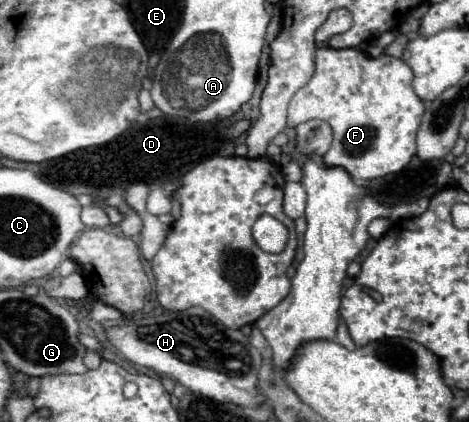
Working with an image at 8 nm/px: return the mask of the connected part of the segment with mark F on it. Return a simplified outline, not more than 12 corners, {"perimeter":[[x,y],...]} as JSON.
{"perimeter":[[317,50],[291,128],[329,122],[325,166],[357,182],[403,170],[425,104],[411,68]]}

